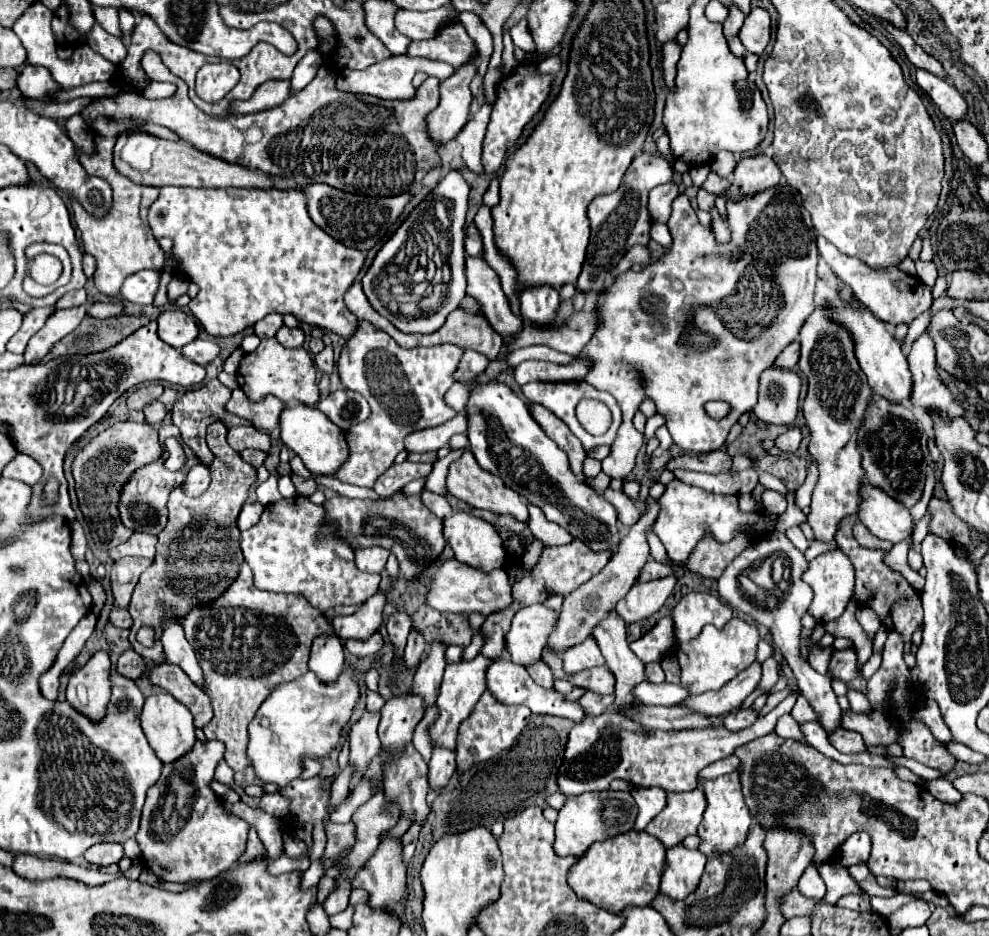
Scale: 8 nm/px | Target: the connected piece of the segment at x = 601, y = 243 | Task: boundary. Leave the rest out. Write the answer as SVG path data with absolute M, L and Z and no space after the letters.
M642 152L640 156L636 156L632 160L618 190L614 190L612 194L602 194L588 204L588 218L590 218L590 226L592 226L592 236L590 236L586 262L582 266L582 274L576 282L578 290L582 290L582 292L604 290L606 274L616 270L616 264L626 254L626 250L632 248L634 244L648 244L650 226L652 226L652 220L648 214L648 192L654 186L670 182L672 174L674 174L674 170L666 158Z

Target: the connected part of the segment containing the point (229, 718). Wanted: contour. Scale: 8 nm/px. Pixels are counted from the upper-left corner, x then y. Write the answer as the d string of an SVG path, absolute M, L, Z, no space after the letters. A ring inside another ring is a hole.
M244 562L236 582L210 606L194 608L182 618L182 628L204 670L206 694L214 706L214 718L204 726L204 734L208 740L226 744L224 760L234 772L244 770L250 766L246 754L248 724L256 710L278 684L308 672L312 640L326 632L332 634L332 626L326 616L308 606L302 596L258 590L252 582L252 570ZM262 616L266 616L266 630L258 626L258 618Z

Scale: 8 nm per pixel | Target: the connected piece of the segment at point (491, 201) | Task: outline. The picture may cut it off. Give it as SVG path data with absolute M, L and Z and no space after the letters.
M494 176L494 180L490 182L490 188L484 194L484 204L492 208L498 204L498 200L500 200L500 178Z

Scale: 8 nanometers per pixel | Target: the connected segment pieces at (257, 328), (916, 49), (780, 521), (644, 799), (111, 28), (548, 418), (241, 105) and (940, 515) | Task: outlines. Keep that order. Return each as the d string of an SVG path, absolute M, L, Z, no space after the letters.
M268 314L254 324L254 334L258 338L274 338L276 332L282 328L282 314Z
M884 22L884 26L888 28L888 32L892 32L892 36L894 36L894 40L904 48L904 54L906 54L906 58L916 66L916 68L922 68L922 70L928 70L930 74L934 74L934 76L940 76L940 78L946 78L948 74L944 72L944 68L942 68L942 64L936 60L936 58L932 58L930 54L926 54L914 40L912 40L912 36L910 34L906 34L904 30L896 30L894 26L890 26L888 22Z
M788 492L786 500L788 500L788 510L778 517L775 526L775 529L781 533L785 533L789 527L800 526L807 521L807 517L802 514L802 510L798 510L794 506L794 492Z
M634 788L630 792L640 808L638 820L634 824L636 830L642 830L664 806L666 806L666 792L662 788Z
M94 6L94 16L96 20L102 24L102 28L106 32L110 32L112 36L120 38L120 28L118 28L118 10L116 8L98 8Z
M532 404L530 412L536 418L536 422L542 426L542 430L568 454L572 472L576 476L582 476L582 462L586 458L586 452L580 446L580 440L568 430L568 426L564 426L564 422L560 422L560 418L556 418L554 414L548 414L544 406Z
M264 82L250 100L236 100L230 106L232 114L250 114L280 106L290 96L290 82Z
M932 498L930 500L930 532L936 536L942 536L944 540L952 540L958 546L970 546L970 528L966 522L960 522L956 514L952 514L952 506L948 506L946 500Z

